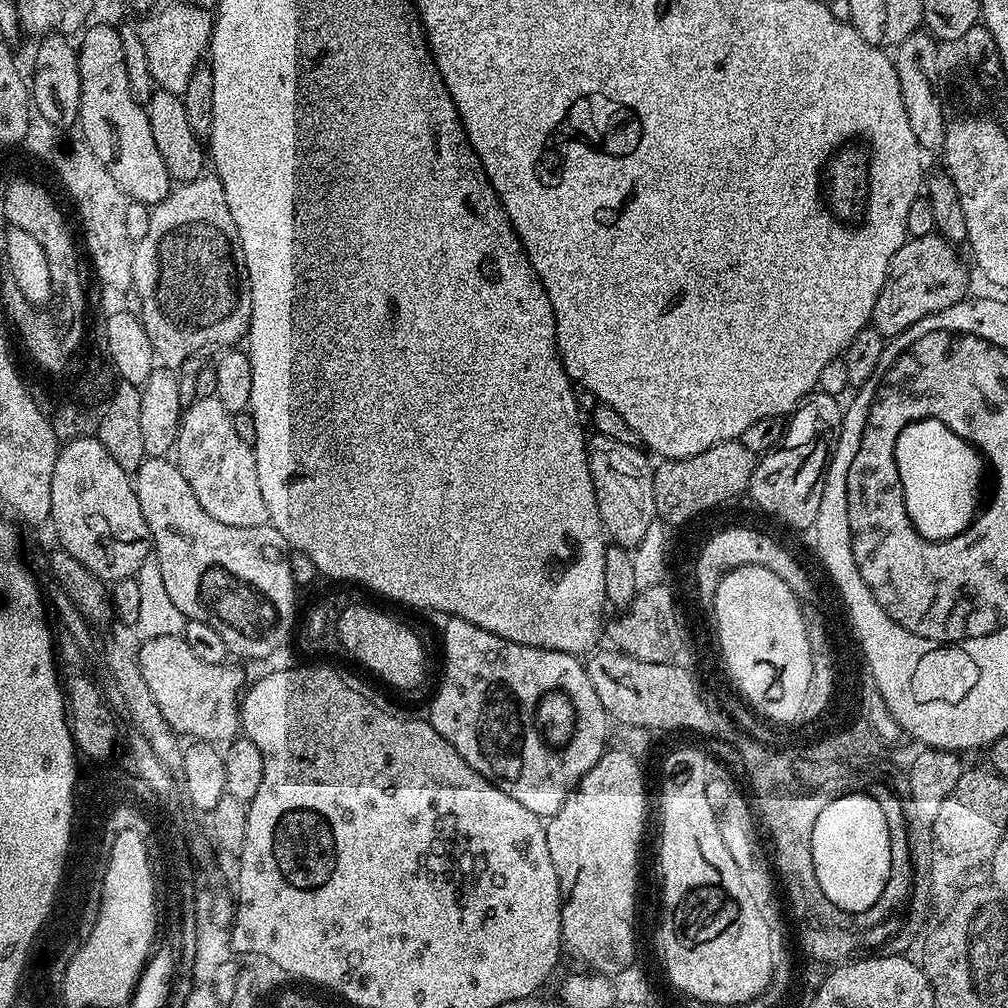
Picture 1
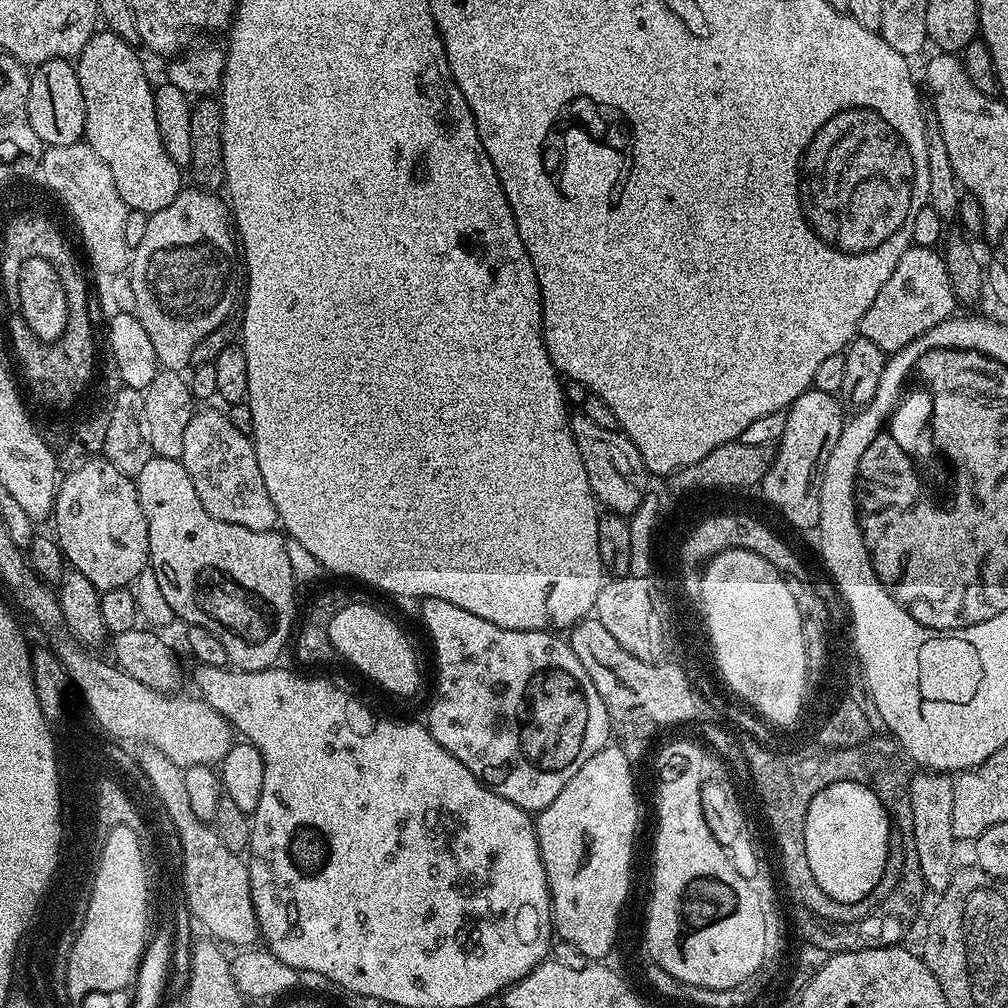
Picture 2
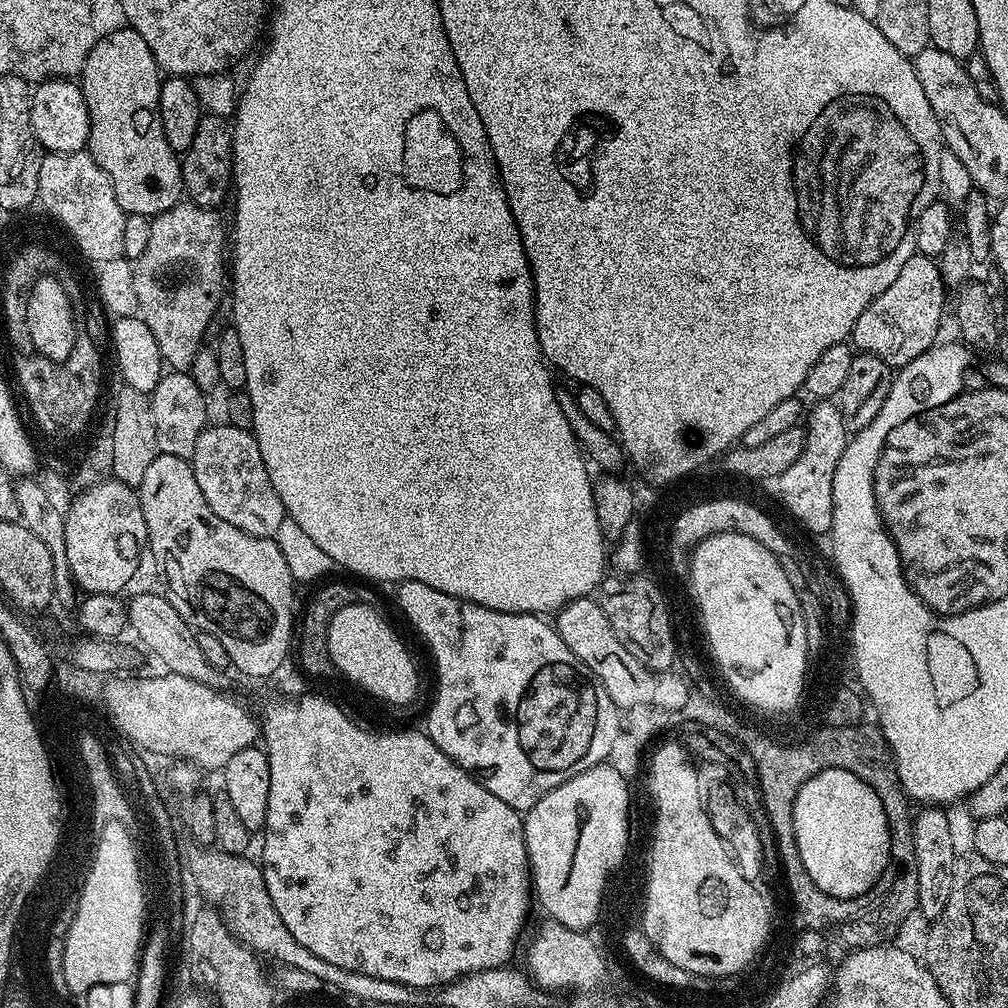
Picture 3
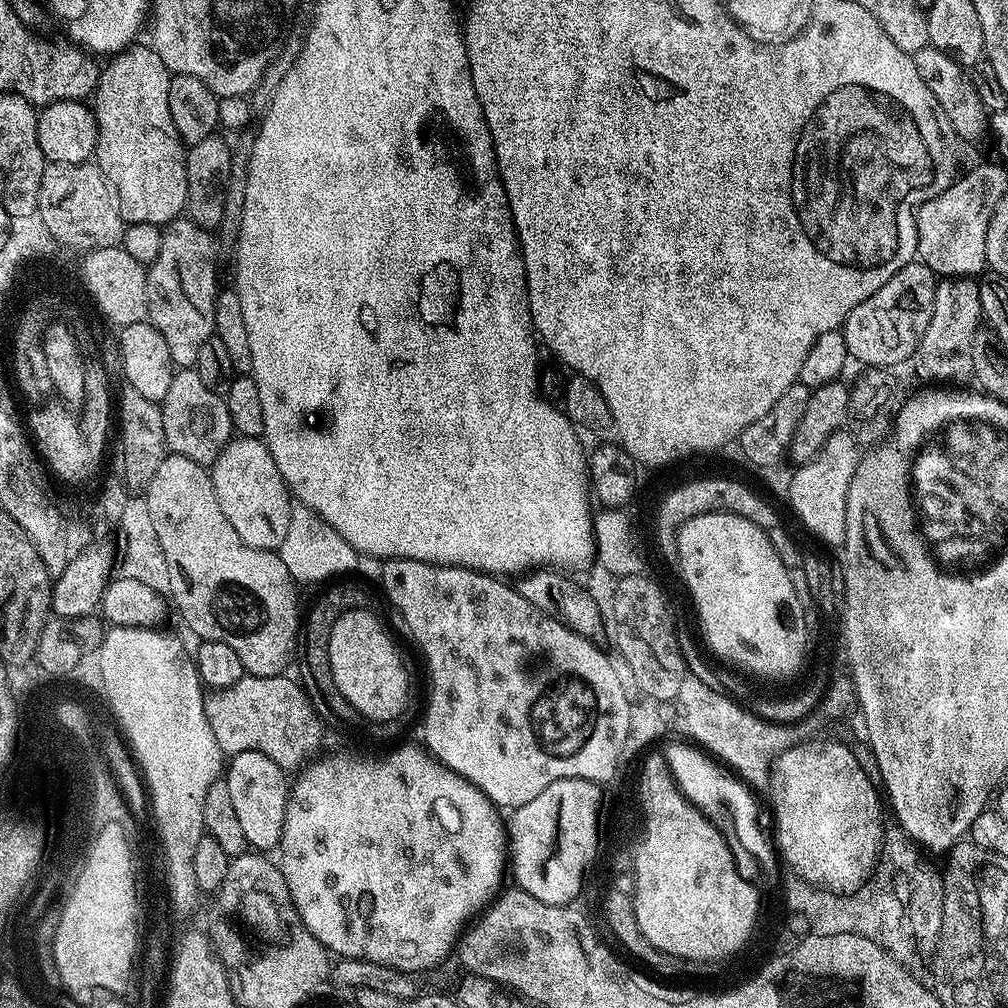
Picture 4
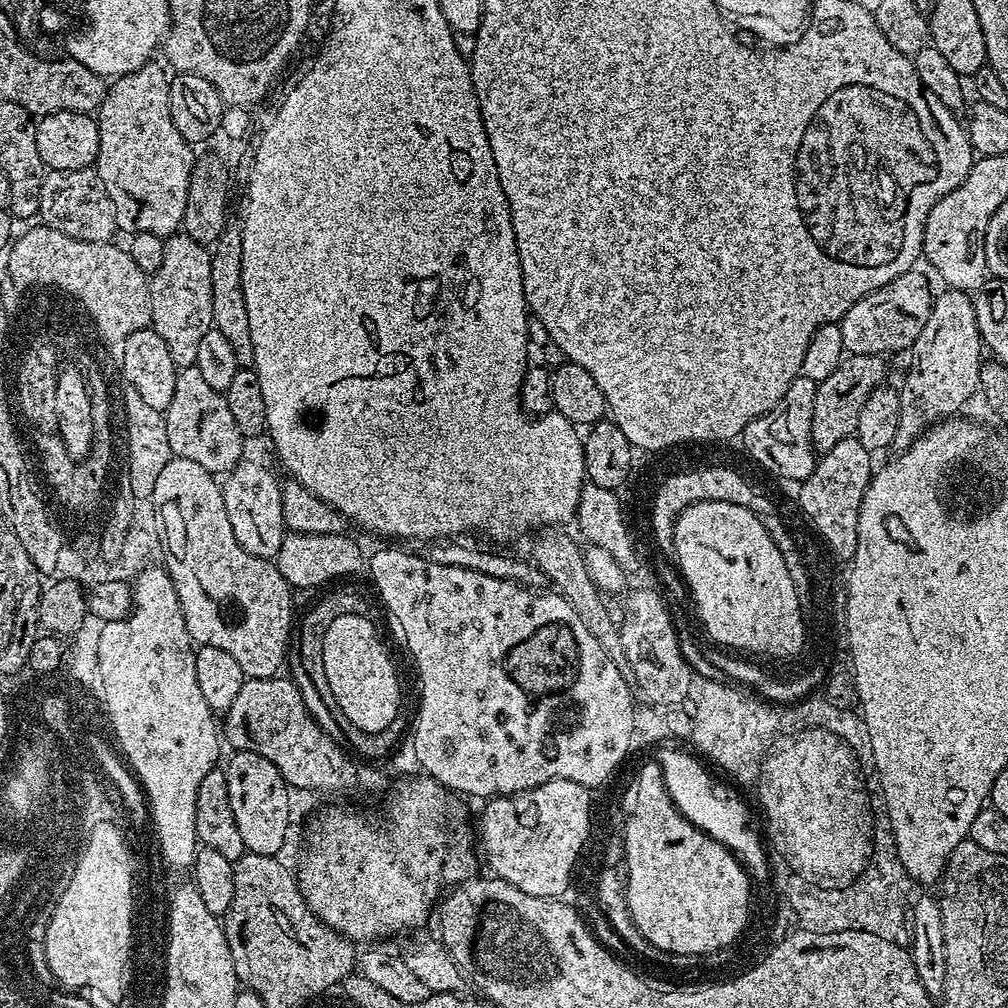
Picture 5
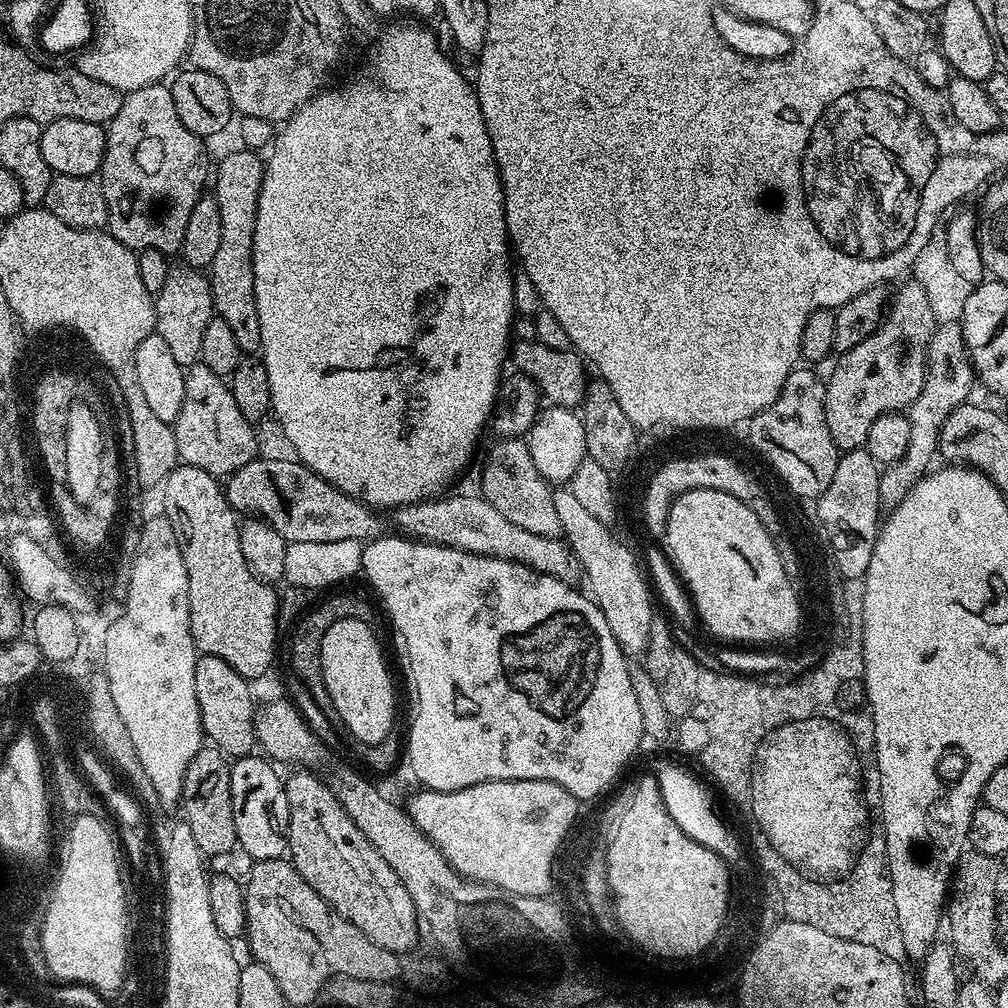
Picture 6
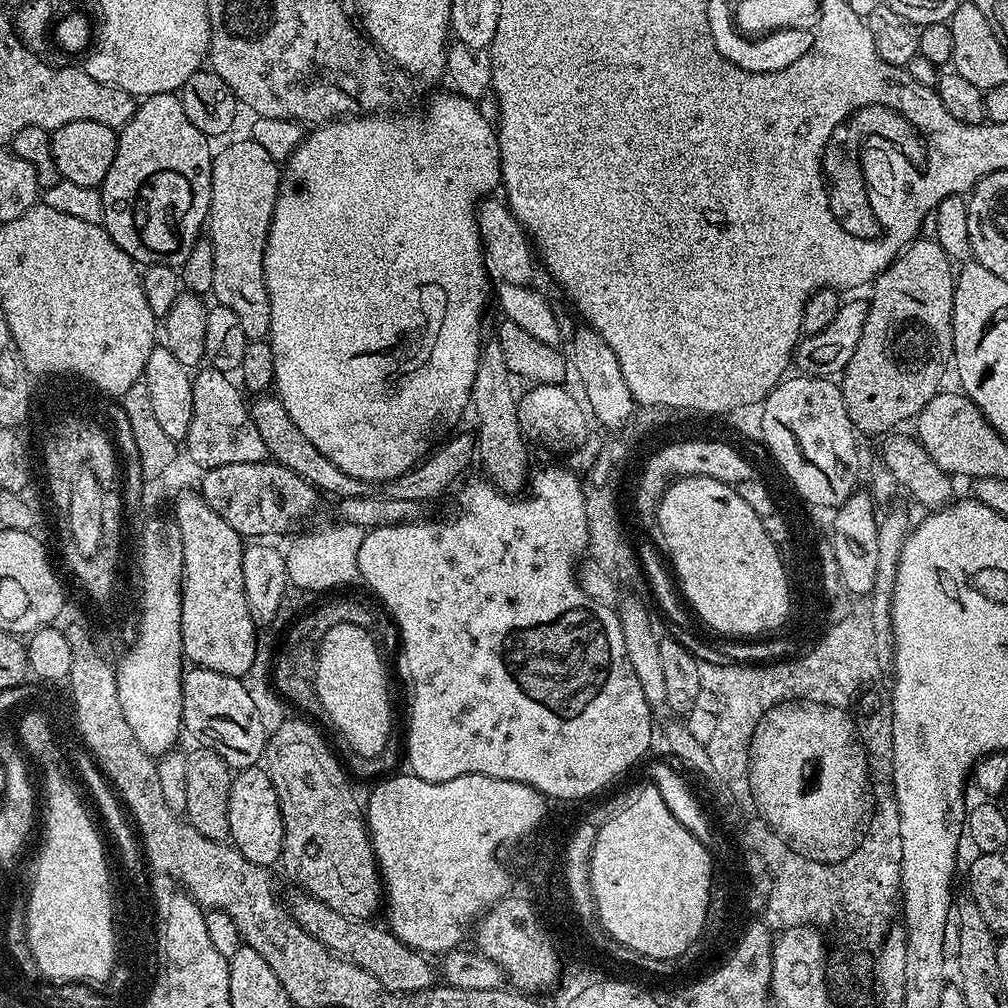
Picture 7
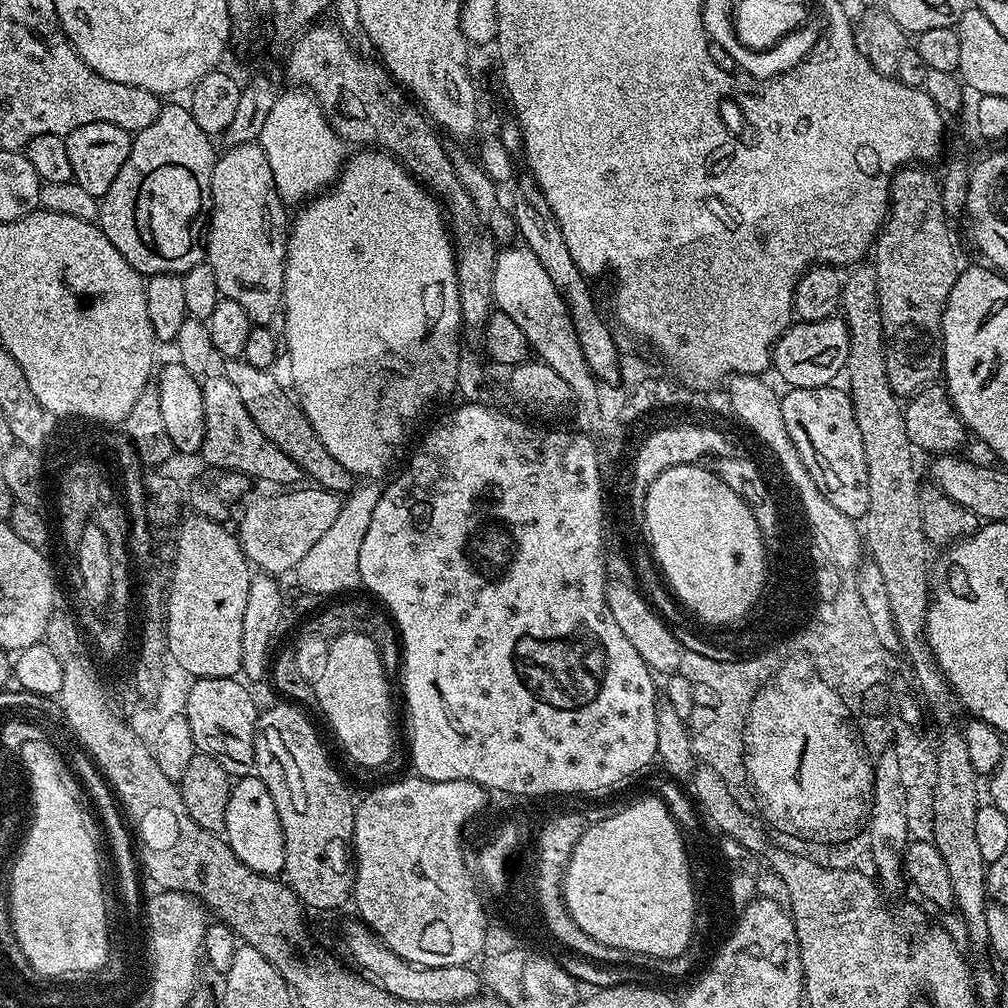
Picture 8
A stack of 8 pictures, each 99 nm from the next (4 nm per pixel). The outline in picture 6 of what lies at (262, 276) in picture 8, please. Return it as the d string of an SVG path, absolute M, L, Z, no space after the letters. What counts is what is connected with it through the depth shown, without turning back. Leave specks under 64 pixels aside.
M252 151L249 155L229 157L224 167L214 171L219 217L222 222L222 242L210 267L212 307L215 315L234 333L241 353L256 354L260 351L262 329L258 327L258 306L254 306L254 218L258 214L258 194L262 190L264 165L257 163Z

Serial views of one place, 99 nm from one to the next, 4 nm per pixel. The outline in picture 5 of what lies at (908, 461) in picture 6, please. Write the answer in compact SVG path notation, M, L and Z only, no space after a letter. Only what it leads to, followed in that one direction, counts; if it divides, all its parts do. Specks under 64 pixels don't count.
M943 289L943 293L940 293L933 299L933 304L930 312L930 316L926 320L926 326L923 327L922 334L915 339L915 342L912 344L911 349L909 351L910 355L910 366L908 368L908 372L906 374L906 378L899 387L899 422L898 422L898 433L895 434L895 442L894 446L897 449L903 450L908 448L913 444L917 438L921 437L924 433L928 431L929 428L932 427L933 424L941 423L942 421L957 415L957 412L962 406L966 405L968 400L979 391L980 387L980 374L981 374L981 366L984 363L984 343L980 337L980 331L977 328L977 314L976 314L976 306L973 297L967 293L958 291L956 289Z

